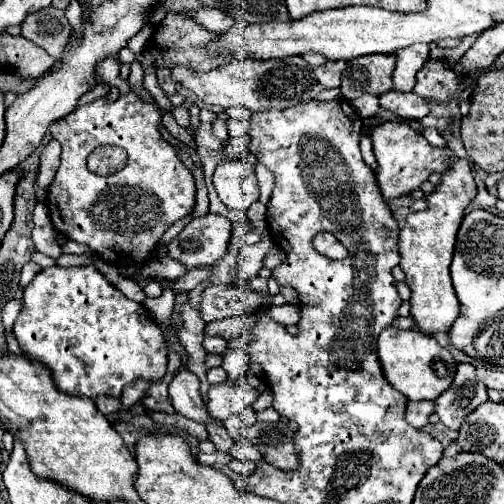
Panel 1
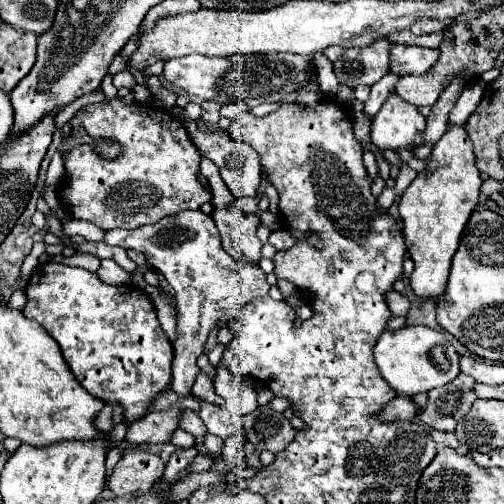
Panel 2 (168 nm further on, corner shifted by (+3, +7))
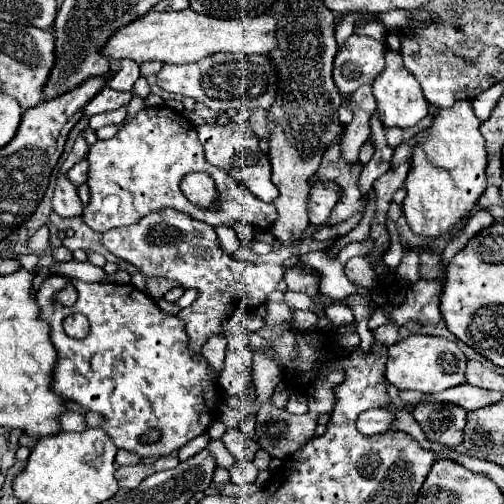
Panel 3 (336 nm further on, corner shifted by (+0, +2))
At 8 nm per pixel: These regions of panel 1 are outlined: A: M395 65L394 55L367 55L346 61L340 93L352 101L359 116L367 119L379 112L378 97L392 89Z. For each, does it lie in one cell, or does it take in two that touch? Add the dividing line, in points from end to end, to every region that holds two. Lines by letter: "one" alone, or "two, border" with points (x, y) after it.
A: two, border (378, 96), (364, 92), (352, 101)

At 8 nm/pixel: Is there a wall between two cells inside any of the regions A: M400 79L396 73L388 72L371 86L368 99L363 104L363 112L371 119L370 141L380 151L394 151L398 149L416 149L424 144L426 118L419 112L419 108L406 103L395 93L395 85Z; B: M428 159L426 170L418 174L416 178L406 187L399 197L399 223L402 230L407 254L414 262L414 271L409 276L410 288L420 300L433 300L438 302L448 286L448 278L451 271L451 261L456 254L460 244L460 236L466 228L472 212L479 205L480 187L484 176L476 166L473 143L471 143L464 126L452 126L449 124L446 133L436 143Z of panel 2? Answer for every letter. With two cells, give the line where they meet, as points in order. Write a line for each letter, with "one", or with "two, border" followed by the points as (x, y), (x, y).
A: two, border (394, 92), (381, 105), (370, 118)
B: one

